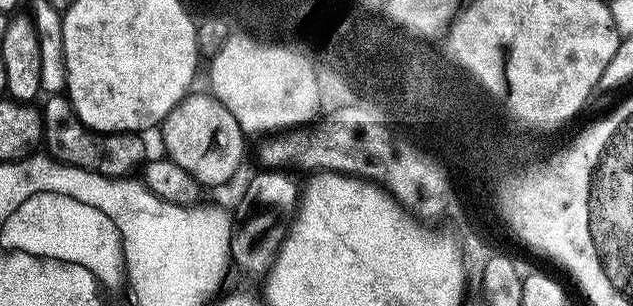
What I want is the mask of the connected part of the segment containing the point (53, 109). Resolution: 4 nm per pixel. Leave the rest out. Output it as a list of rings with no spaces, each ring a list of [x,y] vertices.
[[[64,93],[50,94],[44,100],[45,106],[40,107],[41,136],[48,157],[65,166],[90,170],[108,178],[129,178],[136,175],[133,173],[137,169],[137,173],[142,169],[146,158],[145,142],[141,139],[144,137],[140,133],[101,134],[97,130],[88,130],[73,111],[73,106]]]

